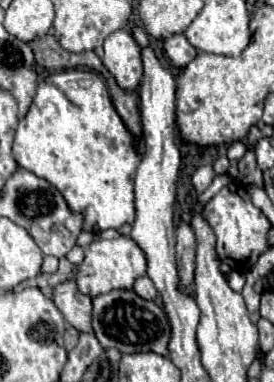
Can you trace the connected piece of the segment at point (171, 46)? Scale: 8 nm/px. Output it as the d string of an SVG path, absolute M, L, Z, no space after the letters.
M176 34L176 36L168 38L164 42L164 50L166 50L168 58L172 60L172 64L176 64L178 68L184 68L196 56L196 48L186 40L184 34Z

